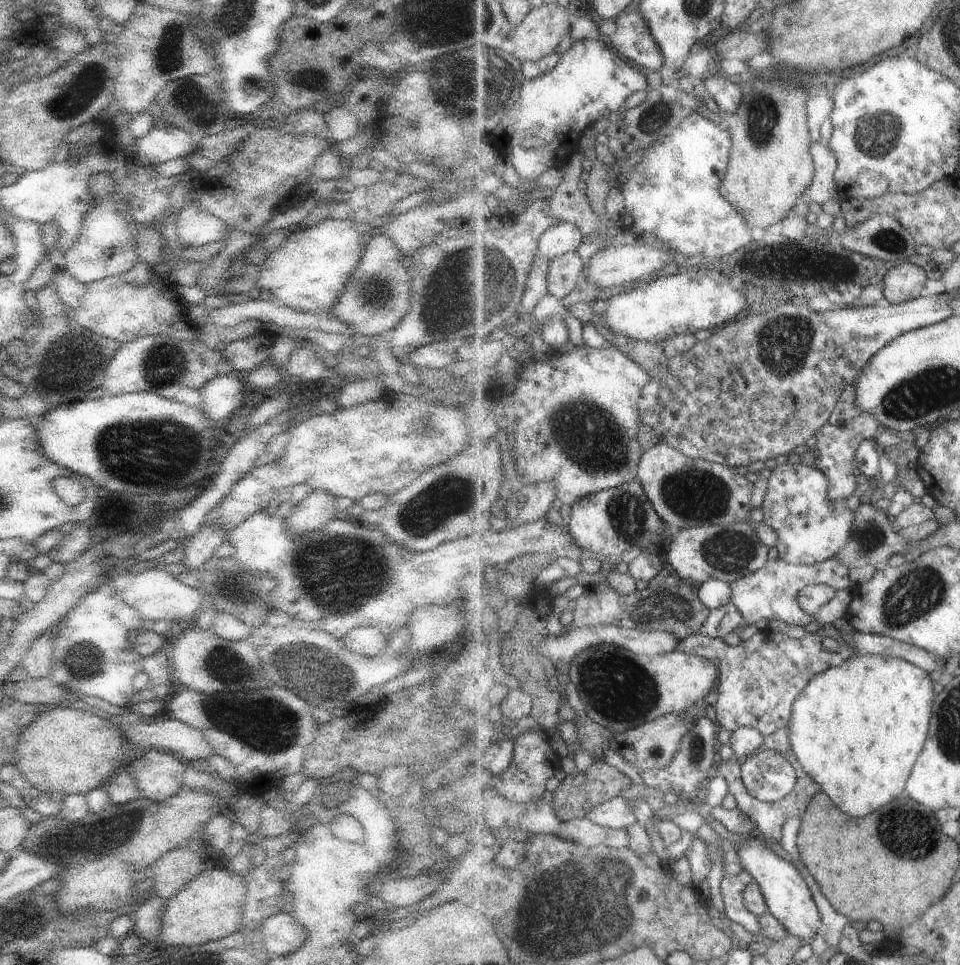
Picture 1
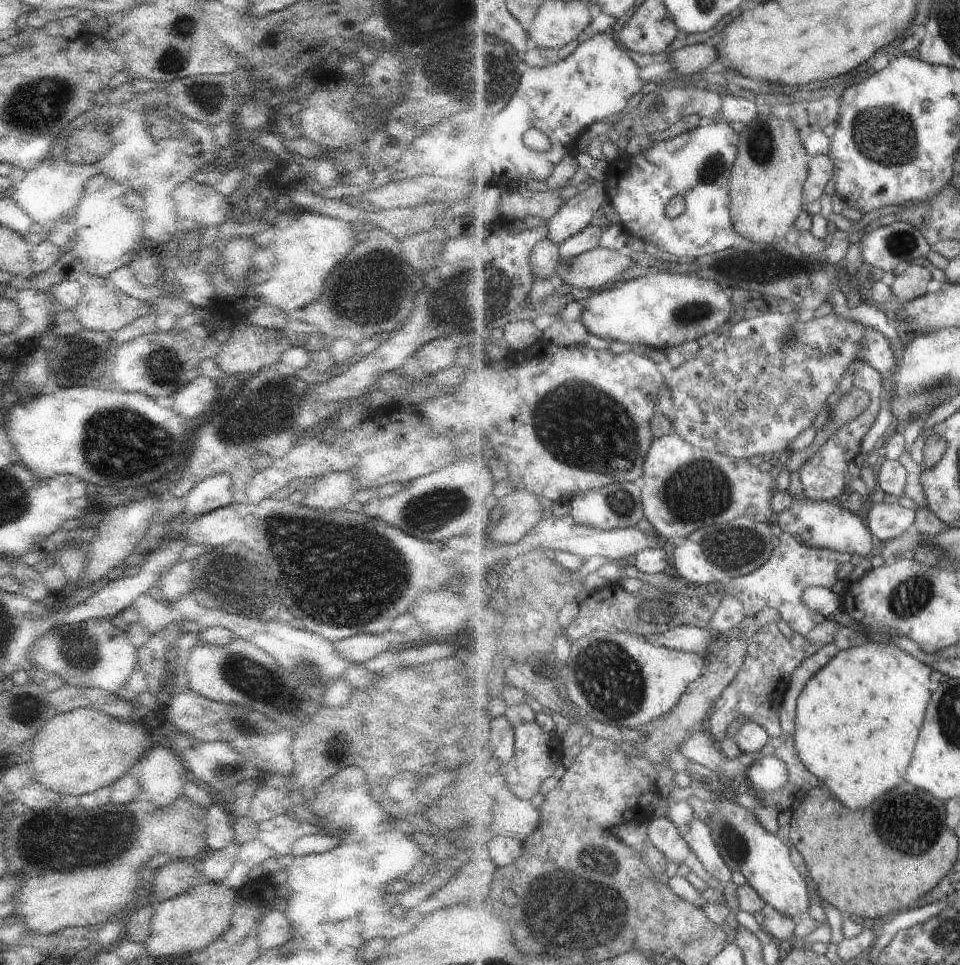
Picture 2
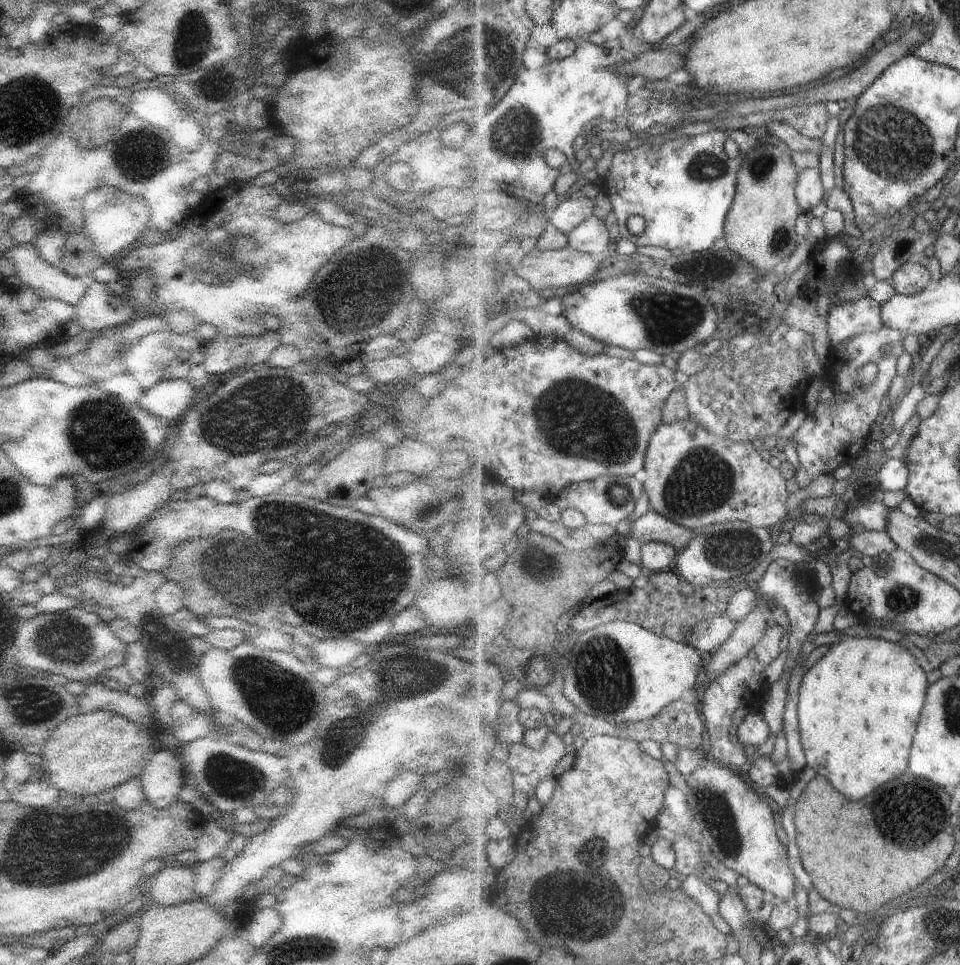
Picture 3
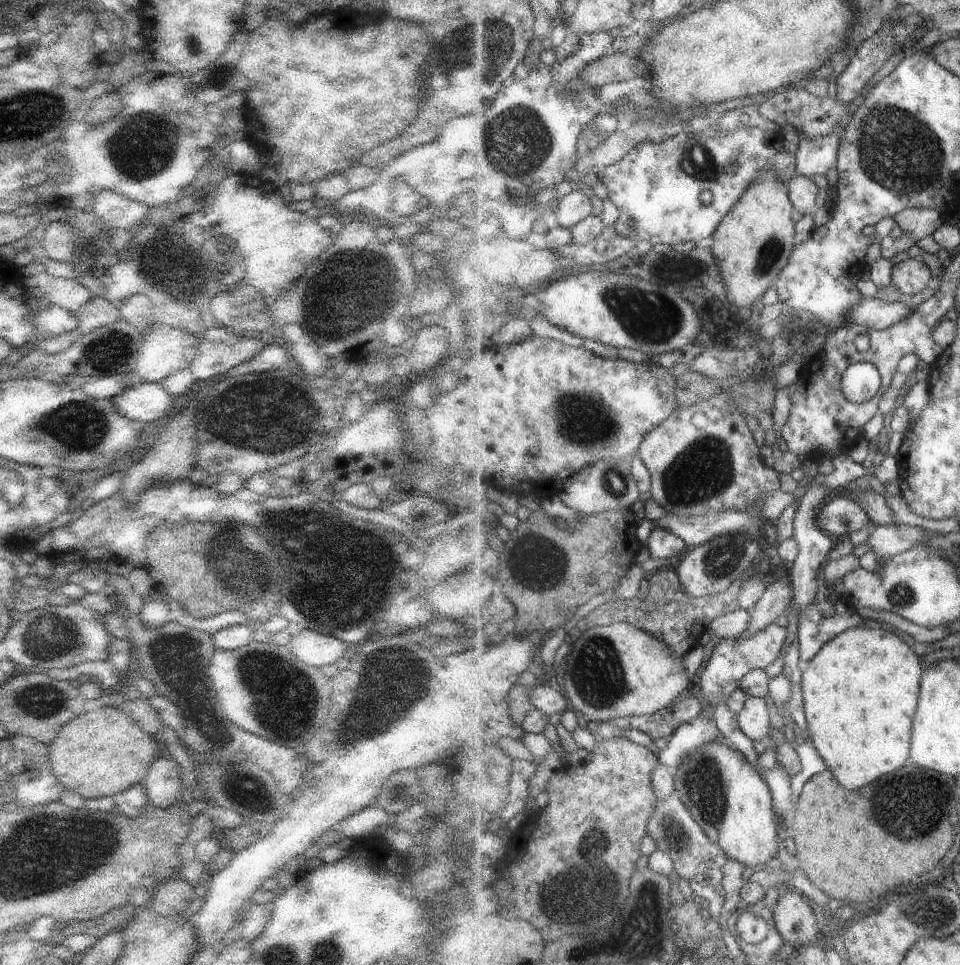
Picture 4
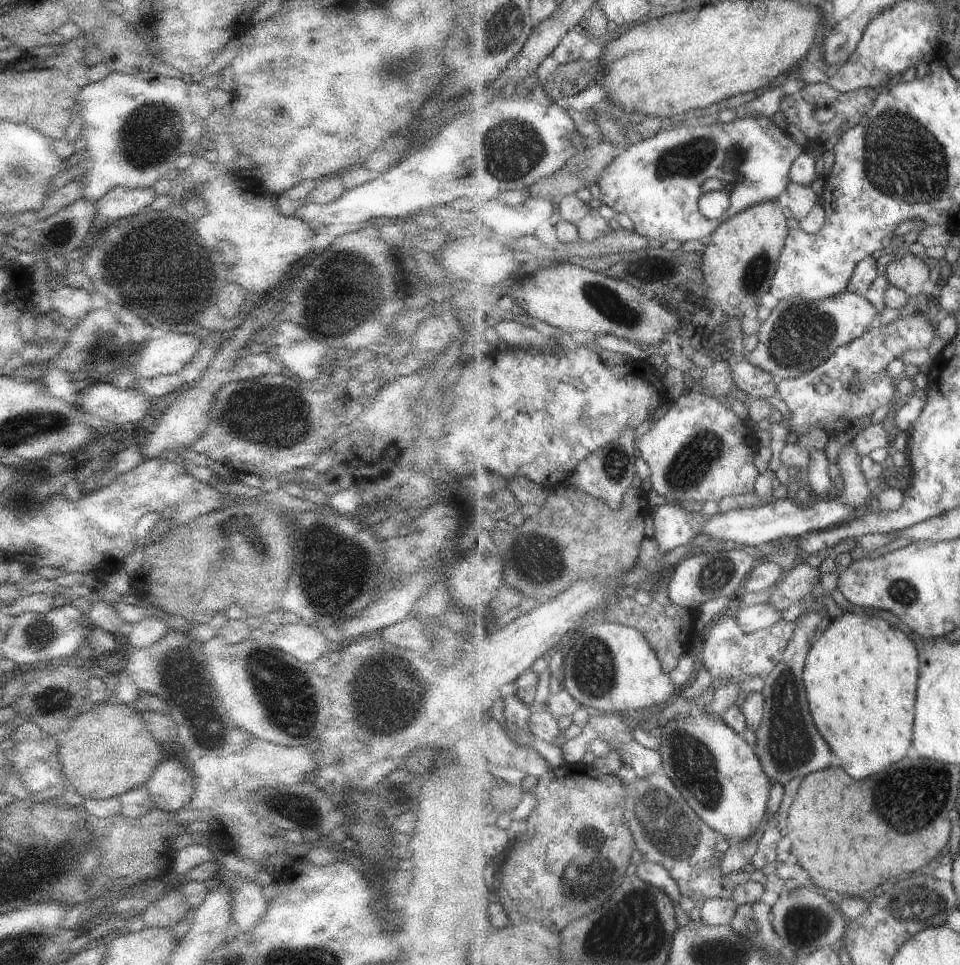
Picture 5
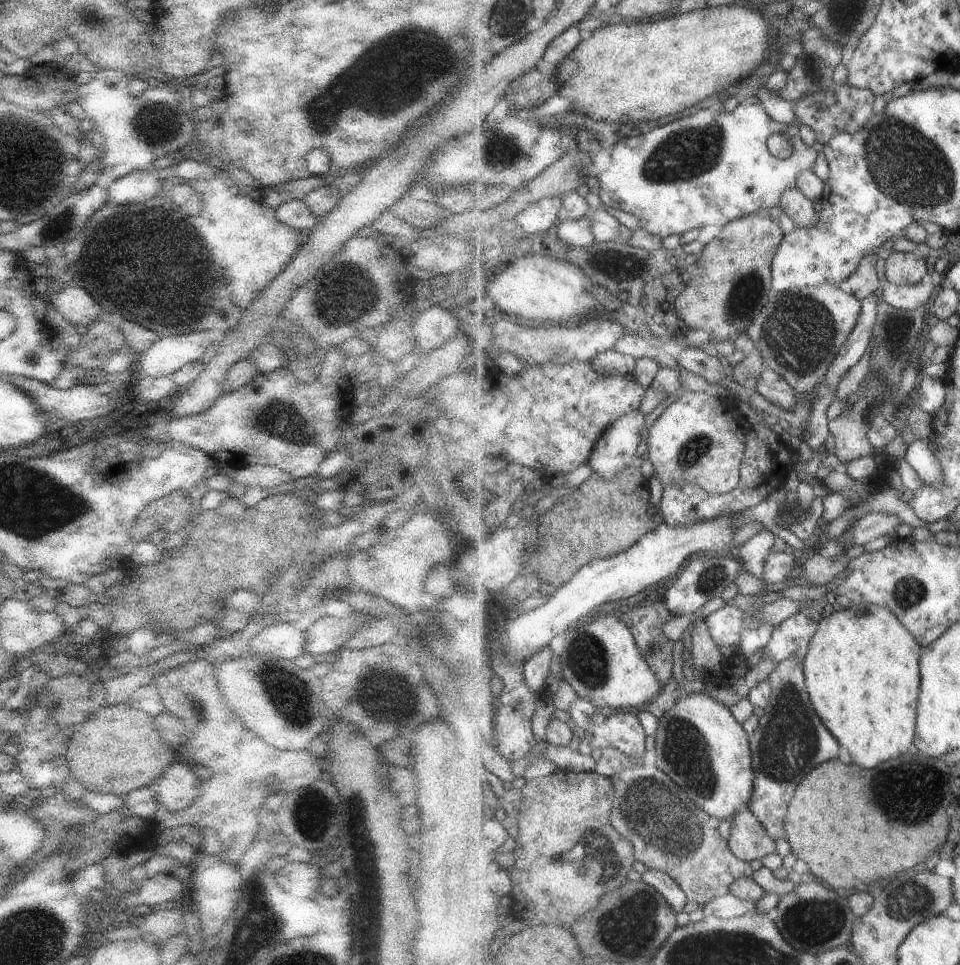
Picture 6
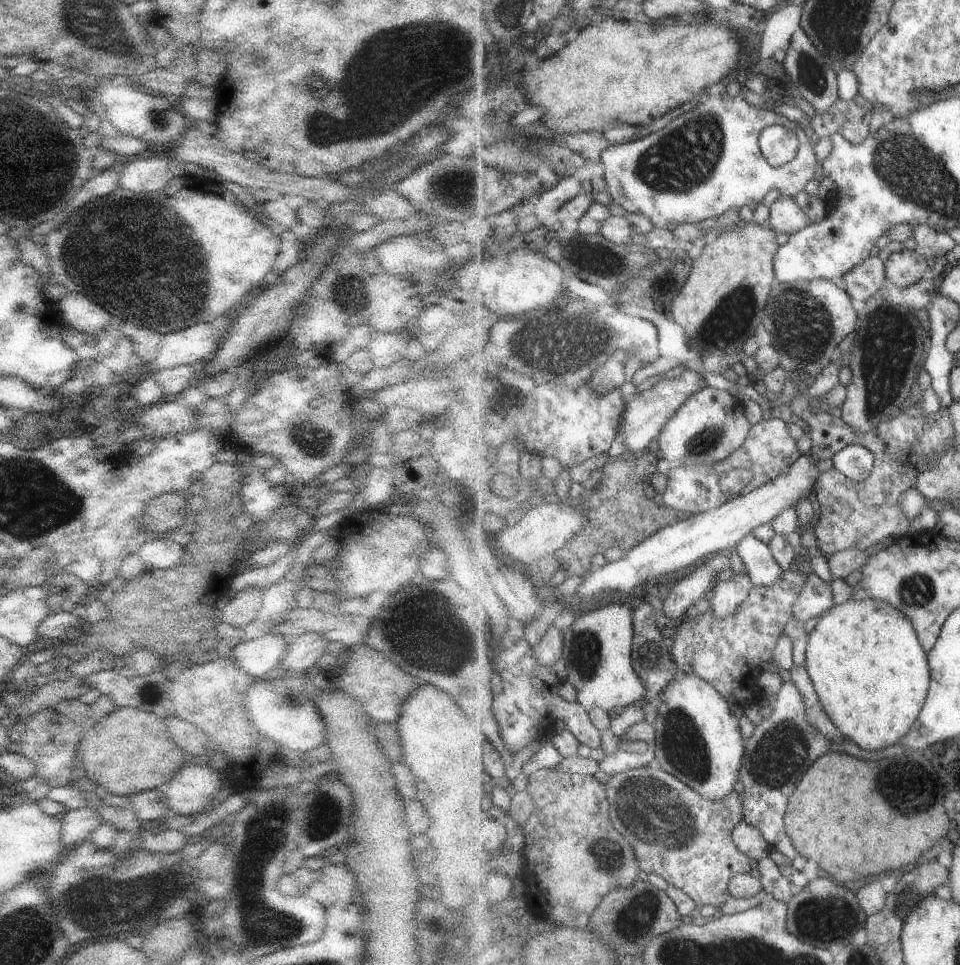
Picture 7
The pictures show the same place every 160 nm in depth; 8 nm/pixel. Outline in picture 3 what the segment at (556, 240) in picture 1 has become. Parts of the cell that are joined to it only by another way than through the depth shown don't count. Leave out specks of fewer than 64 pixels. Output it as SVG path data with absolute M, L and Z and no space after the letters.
M566 195L563 202L551 212L550 226L568 235L577 226L594 215L596 199Z

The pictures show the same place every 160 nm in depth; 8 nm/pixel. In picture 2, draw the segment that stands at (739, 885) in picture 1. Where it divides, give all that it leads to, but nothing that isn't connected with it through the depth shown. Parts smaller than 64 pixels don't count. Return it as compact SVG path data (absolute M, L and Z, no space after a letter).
M694 812L683 838L708 873L724 885L731 881L733 871L722 859L719 847L714 843L710 826L707 822L699 820Z

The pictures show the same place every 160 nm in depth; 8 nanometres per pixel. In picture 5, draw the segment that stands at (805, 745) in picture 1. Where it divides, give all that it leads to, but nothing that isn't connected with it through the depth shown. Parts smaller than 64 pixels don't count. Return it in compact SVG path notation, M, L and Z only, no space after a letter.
M844 612L833 621L827 622L826 627L821 630L821 636L812 643L804 668L804 682L806 683L810 711L812 712L819 732L832 748L836 762L840 766L843 766L853 778L859 778L859 780L861 780L861 778L867 778L867 776L871 776L871 774L875 774L875 772L881 772L881 770L887 768L889 764L893 764L893 762L897 762L897 760L901 760L901 758L907 756L907 750L911 748L911 742L913 742L920 665L921 658L918 644L915 643L913 636L905 634L903 630L899 630L899 628L895 627L889 620L885 620L885 618L881 618L881 616Z

